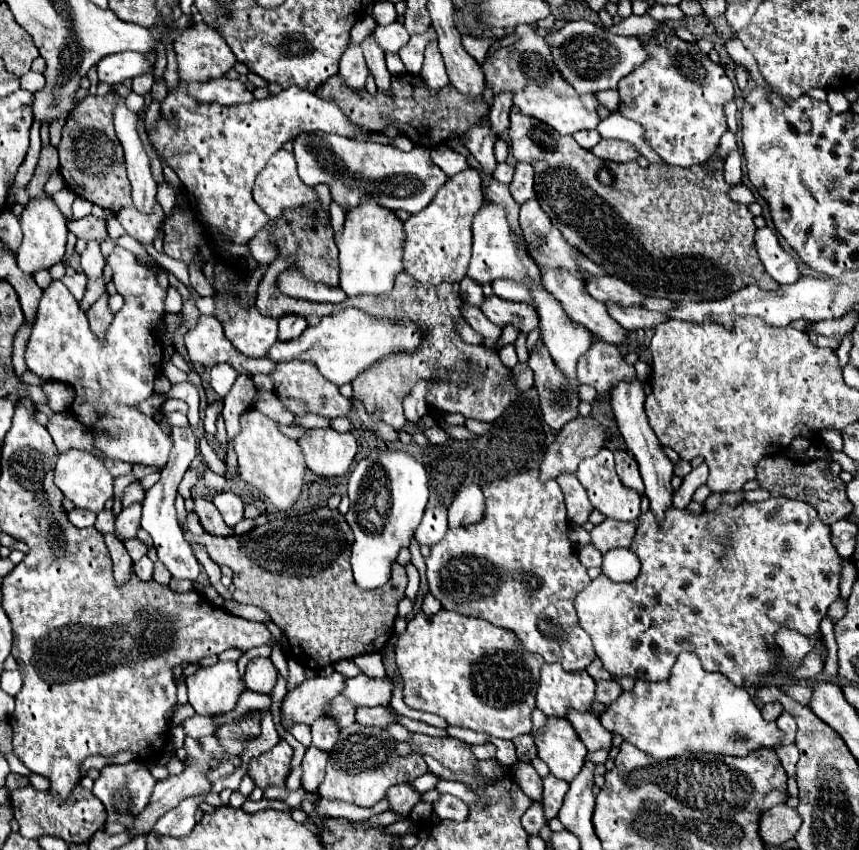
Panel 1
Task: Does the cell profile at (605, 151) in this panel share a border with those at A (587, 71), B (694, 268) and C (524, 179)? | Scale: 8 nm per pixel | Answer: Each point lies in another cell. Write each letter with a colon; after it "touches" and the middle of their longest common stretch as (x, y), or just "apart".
A: apart
B: touches (610, 160)
C: apart

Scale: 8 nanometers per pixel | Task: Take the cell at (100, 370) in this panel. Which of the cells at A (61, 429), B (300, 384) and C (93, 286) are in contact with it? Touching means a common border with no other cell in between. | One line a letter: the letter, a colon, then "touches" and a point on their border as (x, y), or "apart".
A: touches (83, 427)
B: apart
C: touches (80, 307)

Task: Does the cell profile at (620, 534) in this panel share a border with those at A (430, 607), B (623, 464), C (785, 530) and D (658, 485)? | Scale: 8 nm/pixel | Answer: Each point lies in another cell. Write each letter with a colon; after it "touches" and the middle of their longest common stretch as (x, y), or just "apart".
A: apart
B: apart
C: touches (634, 533)
D: apart

